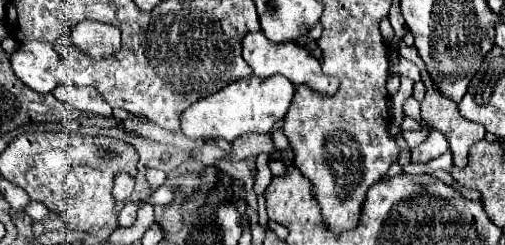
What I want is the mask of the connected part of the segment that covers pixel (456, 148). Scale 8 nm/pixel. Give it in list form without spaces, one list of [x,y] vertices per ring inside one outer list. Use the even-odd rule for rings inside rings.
[[[401,45],[399,55],[405,57],[405,59],[409,59],[411,63],[415,63],[415,65],[421,69],[421,81],[423,81],[425,87],[427,87],[427,95],[425,95],[425,99],[423,99],[423,103],[421,103],[423,123],[429,125],[429,129],[437,129],[437,131],[441,131],[441,133],[447,135],[447,139],[449,139],[449,149],[451,149],[451,153],[453,153],[453,163],[455,163],[457,167],[465,167],[465,165],[467,165],[467,151],[469,151],[469,147],[471,147],[473,143],[477,143],[477,141],[481,141],[481,139],[485,137],[485,127],[481,127],[479,123],[471,123],[471,121],[463,119],[461,113],[457,111],[457,103],[451,103],[451,99],[445,99],[445,97],[437,95],[437,91],[433,91],[433,83],[429,83],[429,75],[425,75],[425,63],[421,63],[421,57],[417,55],[417,49],[415,49],[415,47]]]

